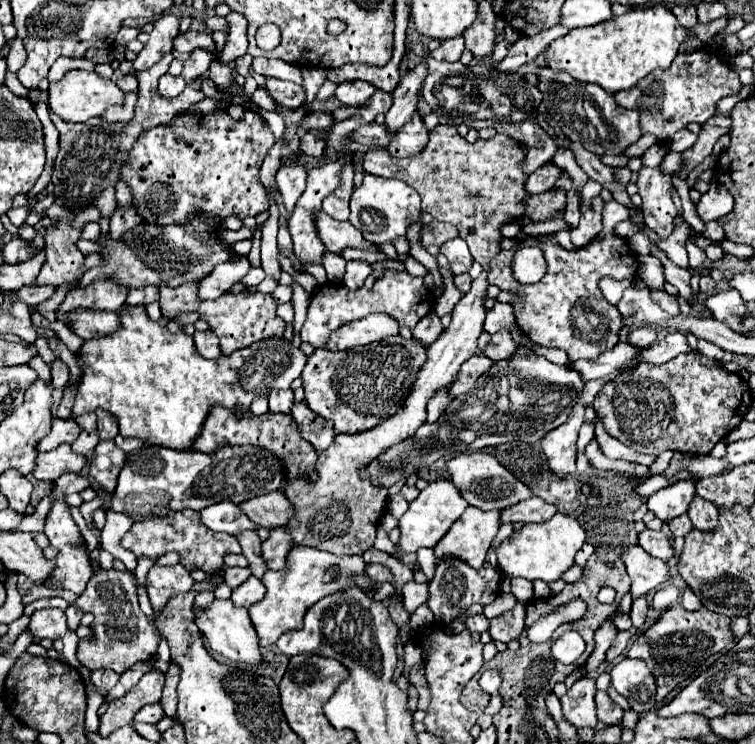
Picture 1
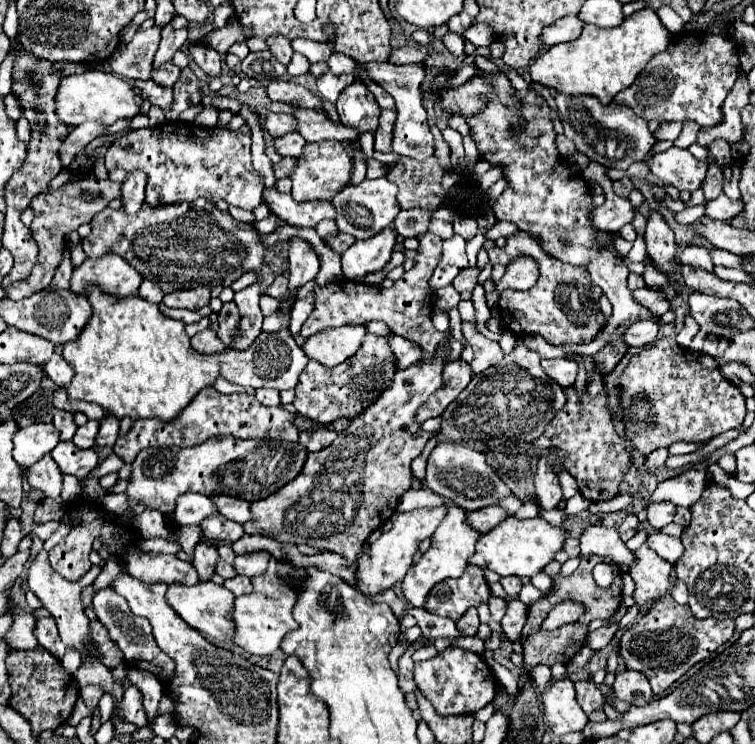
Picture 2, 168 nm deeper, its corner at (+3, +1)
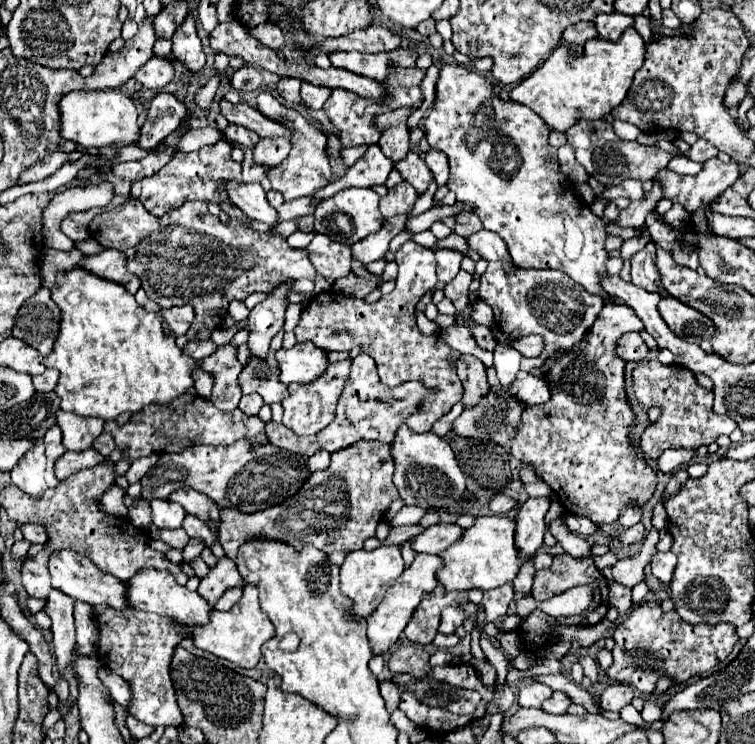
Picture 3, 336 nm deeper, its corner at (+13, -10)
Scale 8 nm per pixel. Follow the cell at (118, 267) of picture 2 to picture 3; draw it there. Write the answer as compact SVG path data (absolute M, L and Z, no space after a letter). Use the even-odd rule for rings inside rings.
M108 248L96 256L84 256L80 266L88 272L94 272L96 276L104 276L106 280L122 284L130 294L136 294L136 290L140 288L138 276L128 272L126 256L120 250Z

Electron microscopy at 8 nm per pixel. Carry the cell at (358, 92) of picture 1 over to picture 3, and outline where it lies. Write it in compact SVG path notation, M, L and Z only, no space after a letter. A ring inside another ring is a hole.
M302 82L302 100L314 108L314 110L320 110L324 106L324 102L330 98L330 88L324 88L324 86L314 86L310 82Z

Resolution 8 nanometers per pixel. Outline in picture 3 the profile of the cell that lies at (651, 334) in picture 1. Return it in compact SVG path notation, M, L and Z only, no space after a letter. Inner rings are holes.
M628 332L618 340L616 354L626 362L642 362L648 354L648 346L638 332Z

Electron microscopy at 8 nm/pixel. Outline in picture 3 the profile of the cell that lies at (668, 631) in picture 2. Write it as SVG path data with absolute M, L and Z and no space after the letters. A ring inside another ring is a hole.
M642 602L626 620L620 620L614 628L614 662L606 670L612 682L622 682L650 694L660 676L674 676L678 682L686 682L692 676L712 670L718 662L726 660L736 646L736 628L728 622L718 624L688 624L676 610L664 612L658 602Z

